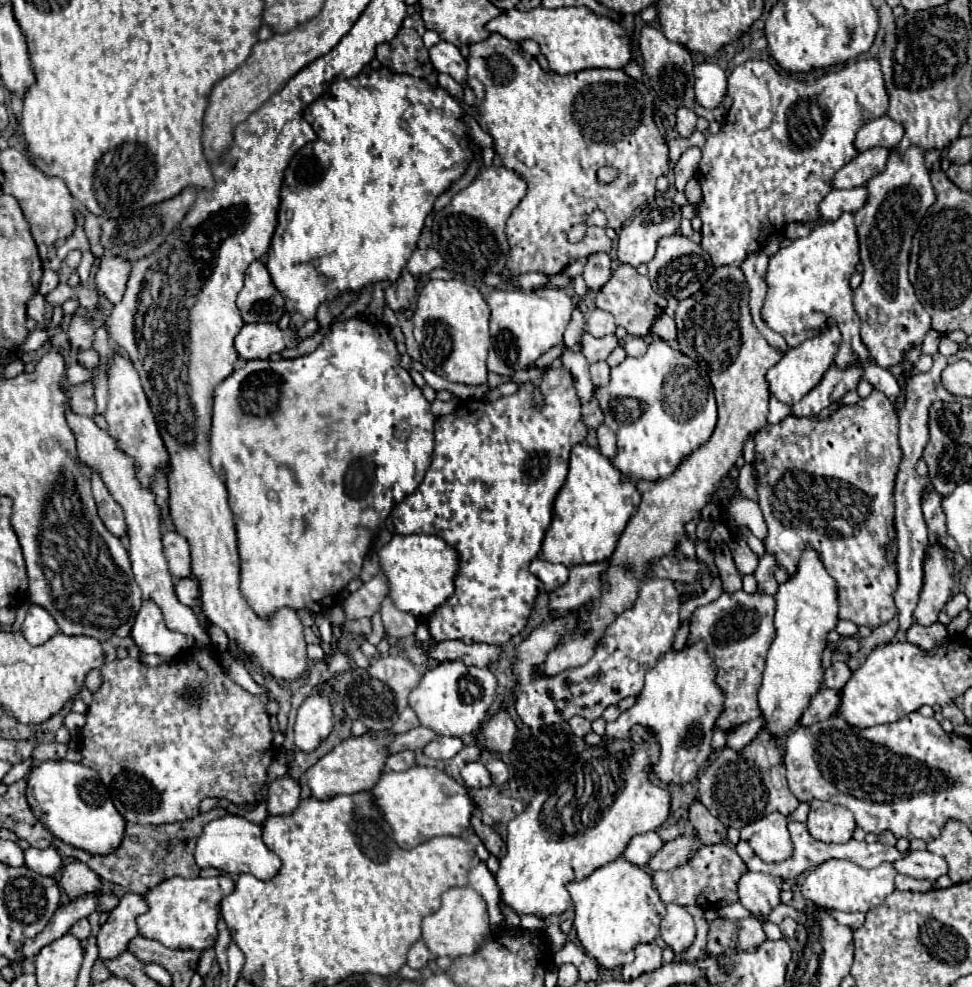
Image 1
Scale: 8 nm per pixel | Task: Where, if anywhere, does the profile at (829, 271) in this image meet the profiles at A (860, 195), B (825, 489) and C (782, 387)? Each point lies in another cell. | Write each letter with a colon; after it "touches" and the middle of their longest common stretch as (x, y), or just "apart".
A: touches (837, 218)
B: touches (884, 396)
C: touches (818, 331)

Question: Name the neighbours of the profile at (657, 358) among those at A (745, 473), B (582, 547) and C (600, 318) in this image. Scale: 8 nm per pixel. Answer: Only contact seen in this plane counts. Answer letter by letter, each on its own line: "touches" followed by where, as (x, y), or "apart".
A: apart
B: touches (621, 471)
C: apart

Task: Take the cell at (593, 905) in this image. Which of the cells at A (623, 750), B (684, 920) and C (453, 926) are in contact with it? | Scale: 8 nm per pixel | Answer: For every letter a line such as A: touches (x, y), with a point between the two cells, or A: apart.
A: touches (586, 877)
B: touches (661, 922)
C: apart

